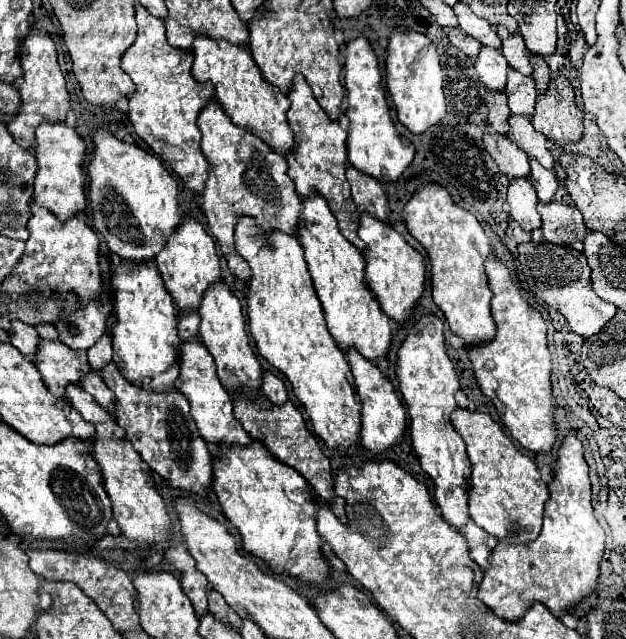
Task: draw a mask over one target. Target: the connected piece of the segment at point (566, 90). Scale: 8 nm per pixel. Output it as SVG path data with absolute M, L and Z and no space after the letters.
M555 76L545 94L537 96L531 122L559 146L581 140L583 112L577 108L571 82L565 76Z

